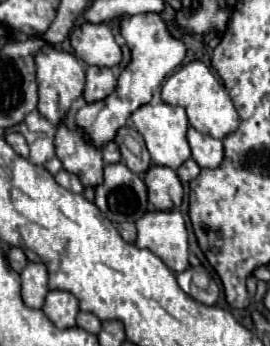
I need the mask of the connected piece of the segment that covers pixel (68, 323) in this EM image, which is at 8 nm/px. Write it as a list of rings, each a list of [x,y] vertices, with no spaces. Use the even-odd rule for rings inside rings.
[[[51,290],[47,294],[43,312],[47,314],[47,318],[51,318],[51,322],[55,322],[57,328],[61,328],[61,330],[73,328],[75,318],[79,314],[79,300],[71,292]]]

